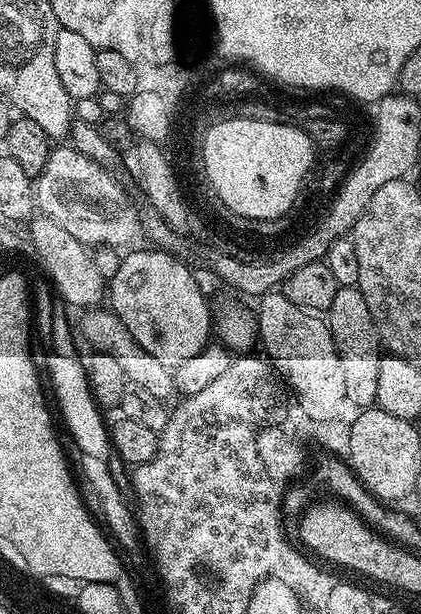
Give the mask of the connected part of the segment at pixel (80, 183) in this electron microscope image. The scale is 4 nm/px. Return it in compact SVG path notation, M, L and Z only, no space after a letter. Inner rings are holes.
M58 144L50 152L46 166L35 178L35 205L40 216L55 219L59 227L75 235L75 239L79 239L79 243L83 243L86 247L109 246L121 251L126 247L136 246L140 242L137 240L141 237L141 217L137 214L128 191L121 186L120 179L109 170L109 167L83 155L78 149L73 148L72 144Z

